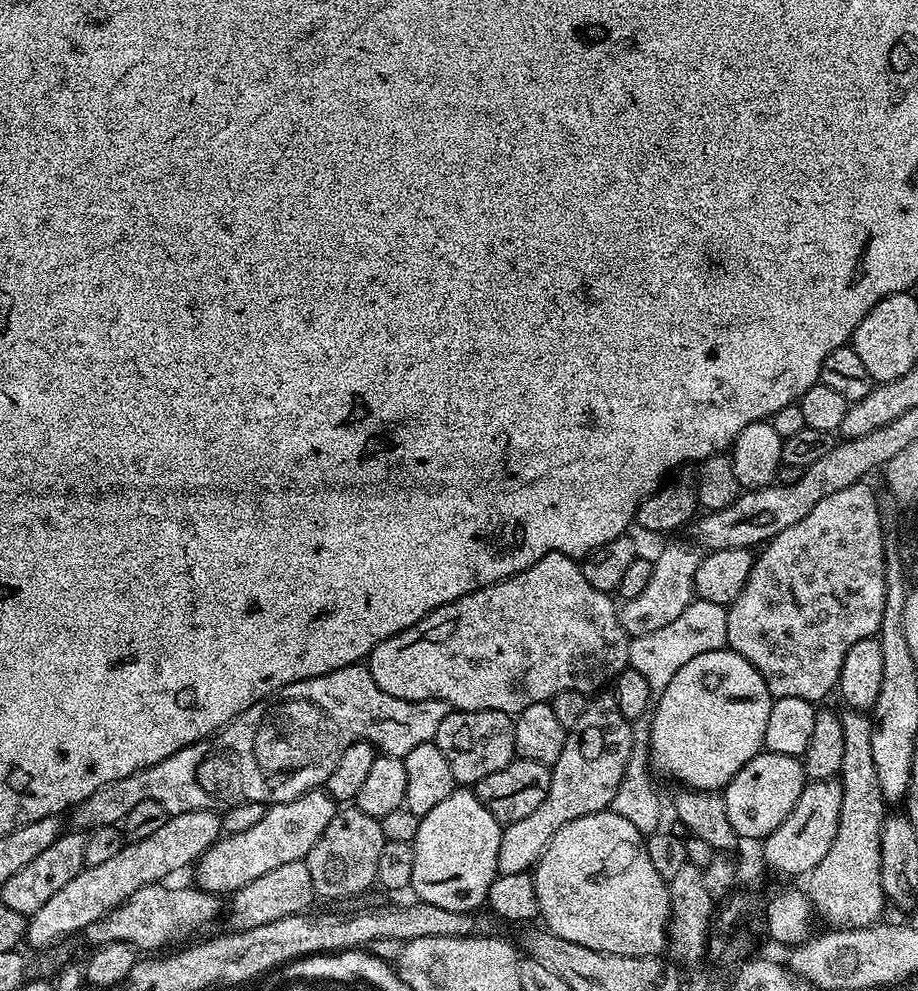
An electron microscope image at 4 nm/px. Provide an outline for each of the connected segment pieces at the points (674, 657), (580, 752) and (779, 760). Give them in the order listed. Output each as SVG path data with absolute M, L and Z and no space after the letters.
M694 598L666 626L661 626L658 630L653 630L650 634L633 636L628 642L628 667L638 670L646 682L646 686L654 694L662 693L666 686L670 686L670 678L686 666L686 662L691 662L698 658L698 654L710 654L710 650L722 650L728 647L728 635L726 634L726 618L728 609L718 602L706 602L705 600Z
M593 695L582 718L578 718L578 722L567 729L562 754L558 754L558 762L550 766L552 777L546 802L542 802L542 806L538 806L538 810L534 810L534 814L527 818L503 825L498 846L497 873L532 872L546 850L548 839L558 834L566 822L611 809L618 782L622 782L622 774L626 770L626 762L632 757L632 726L622 710L618 710L615 695L604 695Z
M761 750L722 790L726 815L730 817L730 826L734 826L737 837L748 840L763 841L769 836L794 810L794 802L802 794L806 783L804 765L795 756L786 754L774 754L767 750Z

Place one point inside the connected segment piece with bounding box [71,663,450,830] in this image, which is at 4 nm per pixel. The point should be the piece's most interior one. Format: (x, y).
(285, 746)

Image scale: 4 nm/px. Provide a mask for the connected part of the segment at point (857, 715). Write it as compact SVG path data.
M844 710L839 713L842 722L842 766L838 777L842 786L842 806L838 814L838 834L830 842L830 850L822 857L822 862L807 873L806 895L817 917L824 916L825 925L836 930L851 930L869 927L881 919L886 905L882 890L882 825L886 815L886 805L882 789L878 786L878 773L874 767L874 753L870 746L872 721L863 711Z

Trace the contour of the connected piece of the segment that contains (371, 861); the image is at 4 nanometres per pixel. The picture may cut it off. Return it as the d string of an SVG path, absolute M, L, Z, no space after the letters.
M344 806L337 811L334 818L330 818L330 826L322 830L322 838L314 842L314 846L308 855L308 869L310 870L310 882L314 882L316 896L325 896L328 900L348 900L351 896L360 896L368 887L376 884L378 874L378 858L382 855L382 846L385 838L379 819L366 814L355 806Z

